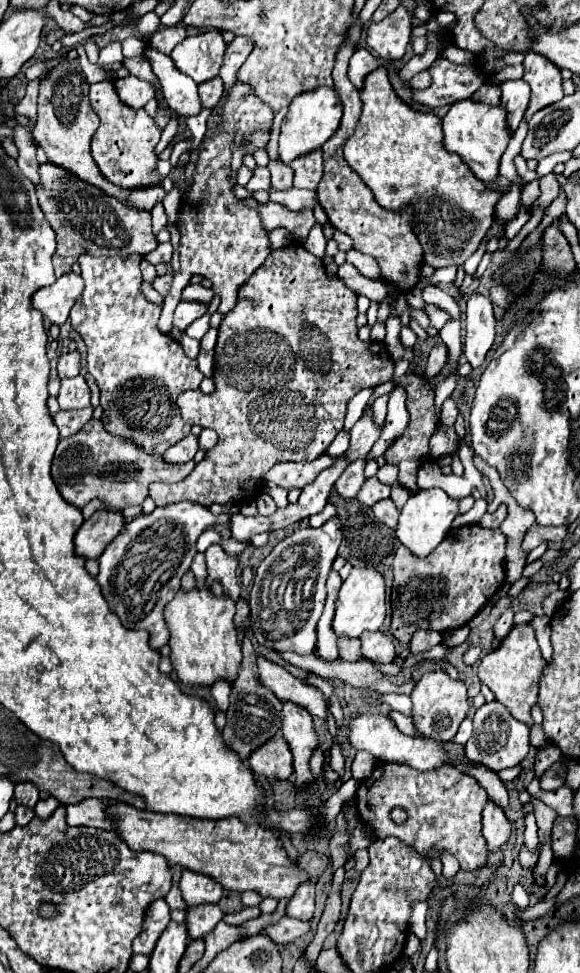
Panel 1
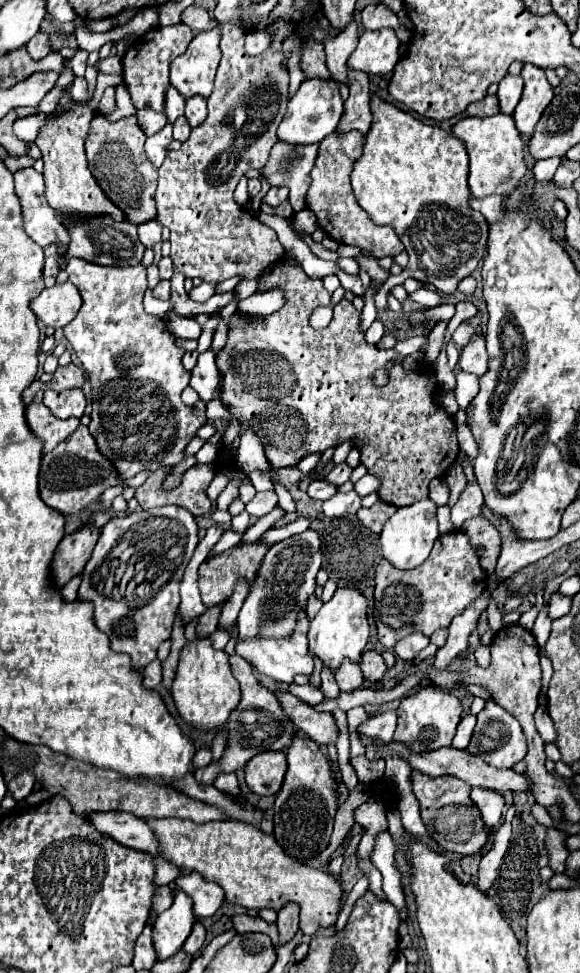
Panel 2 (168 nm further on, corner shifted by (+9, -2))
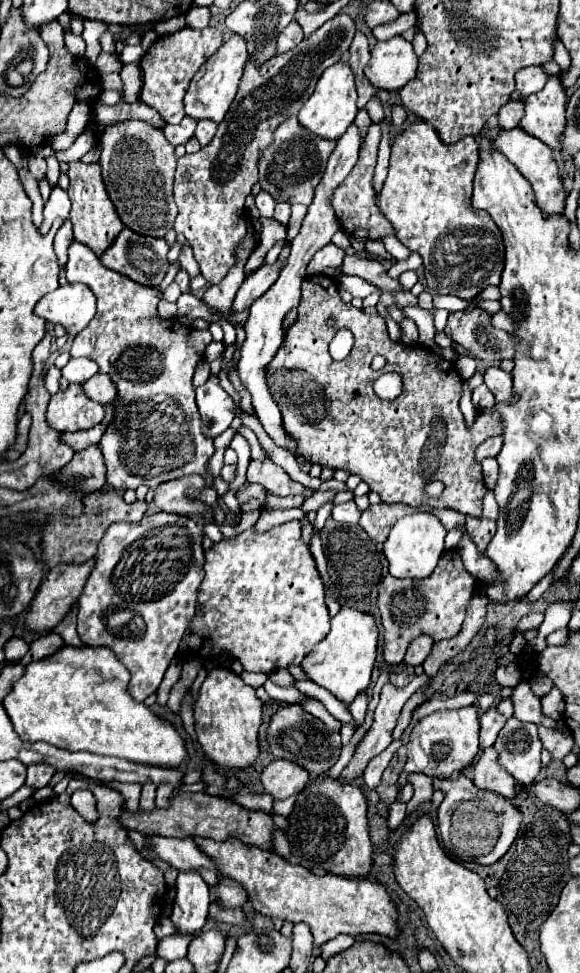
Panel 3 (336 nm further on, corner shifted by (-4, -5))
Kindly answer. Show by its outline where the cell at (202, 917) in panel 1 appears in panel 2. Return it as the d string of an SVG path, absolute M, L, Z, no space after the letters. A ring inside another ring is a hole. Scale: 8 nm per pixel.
M196 923L194 929L192 929L192 933L190 933L190 937L184 941L182 949L184 949L188 955L196 957L196 955L204 949L204 939L206 939L206 929L204 929L200 923Z

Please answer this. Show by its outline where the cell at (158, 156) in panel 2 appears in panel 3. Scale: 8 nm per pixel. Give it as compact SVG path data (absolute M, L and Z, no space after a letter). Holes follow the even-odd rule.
M211 26L205 30L183 28L179 32L159 36L157 42L151 44L151 48L145 52L145 56L139 62L143 72L143 86L139 100L155 108L167 124L179 124L185 118L183 98L193 74L221 44L223 44L221 30Z

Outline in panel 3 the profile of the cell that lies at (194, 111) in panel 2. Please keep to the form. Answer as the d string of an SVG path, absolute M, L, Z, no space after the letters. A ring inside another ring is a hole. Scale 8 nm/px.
M199 120L197 130L195 130L195 136L197 136L197 140L201 142L201 146L205 146L205 144L209 144L209 142L211 142L211 138L215 136L215 132L217 132L217 122Z

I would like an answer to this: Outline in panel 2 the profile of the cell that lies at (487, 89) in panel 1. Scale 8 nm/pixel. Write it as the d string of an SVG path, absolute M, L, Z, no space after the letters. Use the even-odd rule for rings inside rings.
M486 95L482 101L472 103L472 107L468 107L468 117L490 117L500 113L500 105L498 105L498 97L496 95Z

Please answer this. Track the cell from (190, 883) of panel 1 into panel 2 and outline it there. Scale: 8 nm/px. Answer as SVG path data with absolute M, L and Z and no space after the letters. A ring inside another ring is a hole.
M198 873L182 875L180 879L176 879L176 885L194 899L196 917L212 917L224 903L222 887L214 881L206 881Z

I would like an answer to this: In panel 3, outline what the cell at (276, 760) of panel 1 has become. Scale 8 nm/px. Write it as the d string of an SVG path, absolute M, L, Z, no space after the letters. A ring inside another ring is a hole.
M273 760L263 772L261 782L267 794L275 800L285 800L299 794L309 780L309 772L289 760Z

